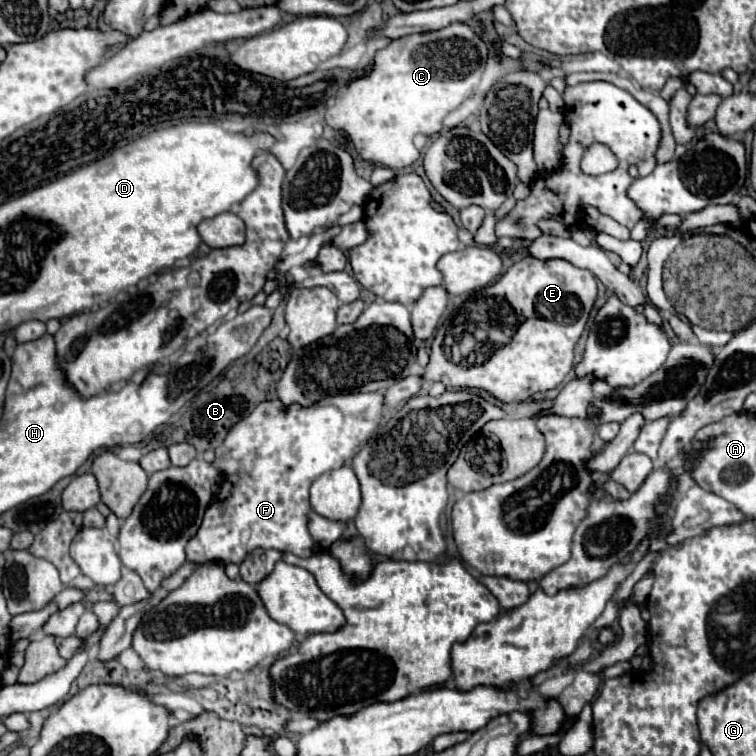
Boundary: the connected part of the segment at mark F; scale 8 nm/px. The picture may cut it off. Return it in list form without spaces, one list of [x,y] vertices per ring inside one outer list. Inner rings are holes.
[[[361,392],[361,394],[335,394],[335,396],[327,396],[327,398],[321,398],[319,402],[315,402],[315,406],[309,406],[309,408],[303,408],[303,406],[283,406],[283,402],[279,402],[277,398],[275,400],[265,400],[261,402],[247,418],[239,420],[229,432],[227,432],[227,438],[223,440],[221,446],[215,448],[215,460],[213,460],[213,466],[217,470],[221,470],[223,474],[223,480],[221,480],[221,486],[219,486],[219,492],[215,494],[213,502],[207,506],[205,510],[205,516],[203,516],[203,522],[199,526],[199,530],[189,538],[187,546],[185,546],[185,552],[187,552],[187,560],[195,562],[195,564],[203,564],[203,562],[223,562],[223,564],[229,564],[229,562],[235,562],[235,564],[241,564],[243,558],[247,558],[247,554],[255,548],[263,548],[263,550],[269,550],[269,548],[275,548],[279,552],[291,552],[295,556],[301,556],[301,558],[309,558],[315,554],[315,542],[309,534],[309,512],[311,512],[311,504],[309,504],[309,486],[325,472],[329,470],[335,470],[335,468],[341,468],[343,464],[347,464],[357,448],[367,442],[371,438],[371,434],[375,432],[379,420],[381,420],[381,410],[383,410],[383,392]]]

